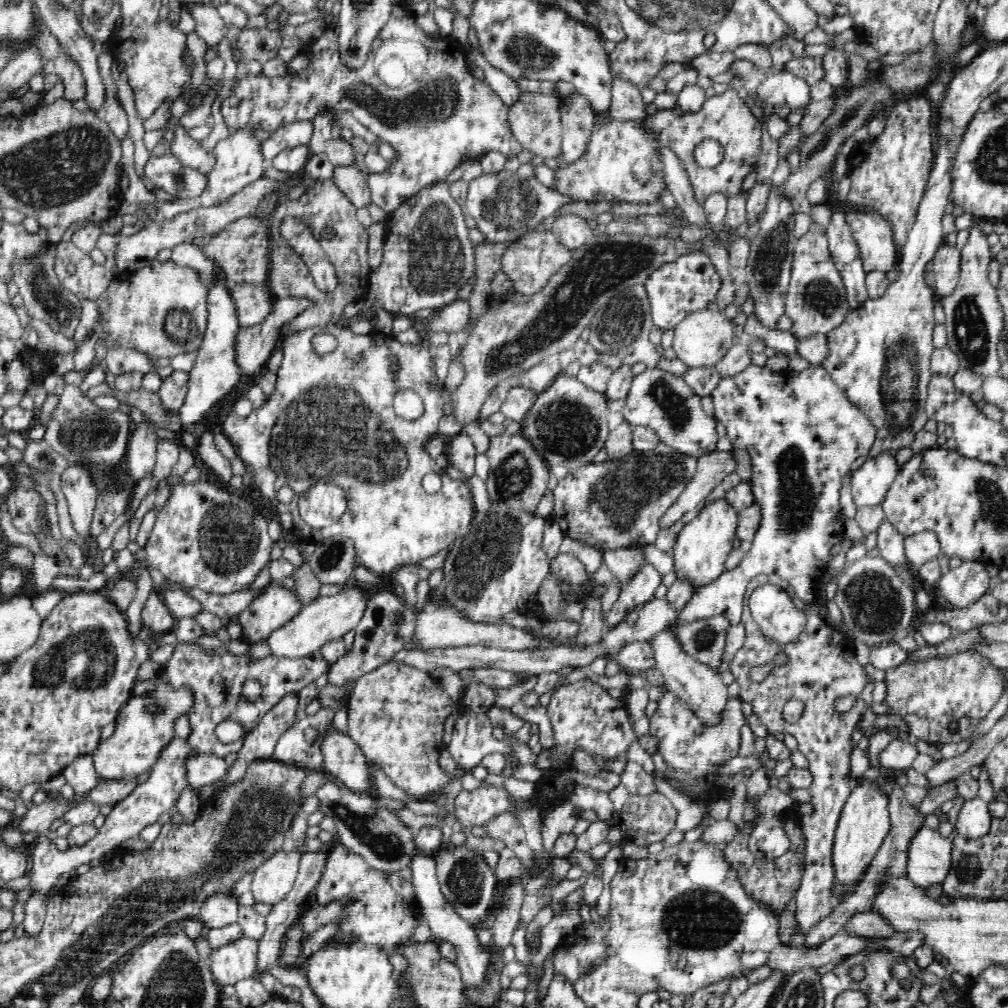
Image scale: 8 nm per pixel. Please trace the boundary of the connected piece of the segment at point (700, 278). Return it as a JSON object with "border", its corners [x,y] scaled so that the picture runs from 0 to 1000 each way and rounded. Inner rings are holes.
{"border":[[[689,248],[683,252],[677,252],[677,254],[674,254],[669,260],[661,260],[661,262],[658,262],[642,275],[639,284],[643,291],[648,320],[657,328],[660,328],[669,325],[685,311],[701,307],[704,300],[710,299],[710,292],[712,292],[716,282],[713,272],[704,260],[702,253],[698,252],[696,248]]]}

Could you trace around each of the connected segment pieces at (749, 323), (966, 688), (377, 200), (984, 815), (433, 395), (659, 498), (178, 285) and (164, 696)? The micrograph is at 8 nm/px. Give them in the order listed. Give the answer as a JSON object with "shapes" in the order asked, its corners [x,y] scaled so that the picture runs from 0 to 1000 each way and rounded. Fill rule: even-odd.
{"shapes":[[[[748,311],[740,316],[740,329],[749,331],[752,336],[756,336],[760,344],[770,346],[772,350],[778,350],[778,352],[791,350],[792,338],[784,328],[760,324],[758,320],[752,318],[752,314]]],[[[967,645],[908,656],[903,654],[886,664],[879,664],[878,669],[881,685],[876,698],[882,702],[882,707],[891,708],[899,716],[902,728],[907,728],[909,732],[919,734],[926,739],[950,737],[962,732],[972,714],[986,702],[996,686],[995,673],[990,662]],[[942,716],[950,716],[951,725],[948,728],[940,726]]],[[[397,3],[390,5],[388,15],[383,25],[375,33],[372,41],[370,42],[363,63],[359,63],[355,67],[346,67],[345,64],[339,63],[335,50],[335,40],[336,27],[328,24],[326,28],[319,33],[317,38],[313,39],[307,44],[303,55],[304,58],[306,58],[308,65],[304,65],[302,69],[296,69],[296,71],[293,72],[287,71],[284,75],[282,75],[282,77],[267,77],[260,72],[257,72],[254,75],[250,73],[244,74],[240,79],[240,83],[232,89],[232,92],[230,92],[229,95],[226,95],[224,99],[220,101],[218,112],[220,112],[220,117],[222,118],[222,122],[224,122],[224,126],[228,129],[236,129],[236,127],[248,124],[270,132],[276,129],[276,127],[286,123],[291,123],[292,121],[311,121],[313,116],[318,110],[329,110],[330,113],[332,110],[347,110],[349,115],[355,119],[358,124],[361,124],[361,126],[363,126],[367,131],[376,136],[377,139],[389,144],[394,152],[394,155],[396,155],[389,163],[385,162],[384,167],[381,168],[380,171],[367,172],[364,175],[368,199],[370,199],[373,204],[378,206],[384,212],[387,212],[392,207],[395,207],[396,204],[404,198],[404,196],[407,196],[407,194],[415,190],[415,188],[421,184],[440,180],[444,173],[446,173],[452,166],[456,165],[456,163],[459,163],[459,161],[470,161],[472,159],[476,159],[478,155],[487,150],[494,150],[498,152],[498,154],[503,155],[503,157],[509,155],[513,156],[516,152],[521,150],[514,142],[514,139],[512,139],[508,134],[504,120],[505,106],[498,102],[498,97],[494,96],[494,93],[490,92],[489,85],[487,85],[485,81],[482,81],[482,79],[472,79],[472,77],[470,77],[468,73],[468,65],[462,61],[462,45],[456,44],[447,35],[443,35],[442,38],[436,35],[434,39],[429,39],[428,36],[423,36],[420,25],[413,24],[413,22],[411,22],[411,20],[409,20],[409,18],[407,18],[401,10],[399,10],[399,5]],[[389,60],[397,60],[397,62],[401,63],[401,71],[393,69],[395,65],[393,65]]],[[[972,791],[957,794],[948,815],[950,829],[956,832],[970,832],[979,829],[984,812],[980,797]]],[[[335,320],[321,325],[302,325],[300,328],[284,330],[284,333],[279,337],[278,345],[282,348],[282,355],[274,369],[275,376],[269,394],[264,396],[258,405],[250,406],[250,409],[243,416],[236,414],[232,408],[226,410],[220,421],[221,430],[228,437],[235,452],[246,463],[246,466],[250,468],[250,482],[258,486],[259,490],[270,498],[270,502],[274,504],[276,510],[289,510],[291,514],[291,526],[295,528],[298,534],[304,536],[310,530],[308,530],[308,522],[297,512],[295,500],[297,499],[299,490],[303,486],[306,486],[306,483],[310,482],[313,478],[331,478],[341,487],[341,491],[344,494],[344,506],[335,517],[337,524],[339,524],[339,528],[337,528],[339,532],[334,535],[347,537],[349,544],[351,544],[352,556],[355,561],[361,561],[363,564],[369,566],[372,570],[383,574],[389,573],[393,563],[405,562],[407,559],[417,560],[421,555],[433,552],[433,550],[438,548],[445,541],[450,540],[458,528],[462,528],[466,519],[469,518],[469,512],[473,509],[468,498],[466,480],[462,480],[462,478],[458,478],[456,475],[449,476],[444,473],[440,465],[435,463],[432,455],[423,448],[424,438],[435,432],[434,421],[438,421],[438,413],[442,413],[442,397],[439,396],[438,387],[435,386],[438,380],[435,374],[433,374],[432,367],[428,366],[428,353],[421,338],[411,341],[397,341],[389,332],[380,332],[370,327],[367,329],[349,329],[346,324],[340,324],[339,320]],[[317,328],[330,329],[333,334],[333,347],[327,349],[327,351],[321,351],[321,353],[313,351],[309,343],[310,335]],[[391,357],[393,357],[393,371],[387,365],[387,361]],[[400,387],[411,387],[419,394],[422,408],[414,416],[400,416],[391,407],[391,395],[393,395],[395,389],[399,389]],[[427,468],[435,469],[435,472],[438,474],[439,481],[435,488],[423,488],[423,484],[419,483],[419,476],[423,476],[423,472],[427,472]],[[284,482],[290,484],[293,491],[287,499],[282,500],[275,495],[275,488],[278,484]]],[[[656,438],[651,444],[640,447],[629,445],[625,450],[611,456],[602,454],[597,459],[583,459],[574,465],[565,466],[560,475],[554,477],[548,486],[550,502],[546,514],[554,519],[562,534],[589,542],[597,550],[630,541],[645,541],[652,535],[660,508],[680,486],[690,466],[690,454],[677,450]]],[[[152,257],[149,263],[133,269],[131,274],[113,278],[99,293],[97,306],[107,317],[103,323],[105,341],[123,341],[126,347],[143,350],[149,355],[171,356],[180,350],[196,348],[205,326],[205,290],[196,269],[171,257],[162,261]]],[[[168,671],[155,674],[153,686],[141,693],[131,690],[127,698],[122,699],[114,714],[114,725],[102,734],[91,747],[94,765],[99,772],[117,775],[123,770],[137,770],[154,759],[161,743],[172,733],[171,717],[179,709],[187,710],[192,702],[193,687],[189,681],[172,681]]]]}

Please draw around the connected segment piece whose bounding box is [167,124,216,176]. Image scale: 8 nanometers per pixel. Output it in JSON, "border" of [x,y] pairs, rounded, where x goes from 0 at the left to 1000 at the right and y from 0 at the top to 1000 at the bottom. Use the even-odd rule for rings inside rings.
{"border":[[[179,123],[175,125],[173,134],[170,144],[166,145],[170,153],[179,160],[181,166],[194,168],[204,175],[211,168],[214,156],[206,155],[201,144],[190,138]]]}

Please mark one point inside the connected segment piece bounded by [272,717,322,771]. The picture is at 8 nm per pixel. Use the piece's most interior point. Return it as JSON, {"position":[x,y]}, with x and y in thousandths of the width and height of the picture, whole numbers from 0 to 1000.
{"position":[290,742]}

